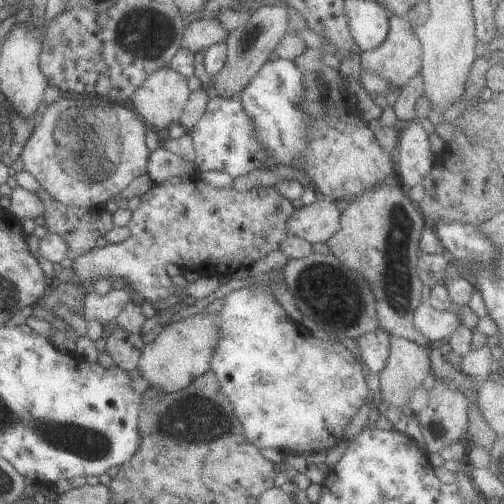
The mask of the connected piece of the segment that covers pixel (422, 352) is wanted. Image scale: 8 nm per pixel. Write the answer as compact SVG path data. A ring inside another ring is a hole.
M388 335L388 357L383 368L378 372L379 394L381 402L385 402L388 407L393 406L400 410L405 410L408 404L410 392L421 388L421 382L429 374L429 349L420 347L413 341Z

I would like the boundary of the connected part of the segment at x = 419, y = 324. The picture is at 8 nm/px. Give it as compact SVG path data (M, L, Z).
M421 302L412 312L412 325L422 337L437 345L441 338L447 338L461 324L463 314L457 314L457 307L440 311Z

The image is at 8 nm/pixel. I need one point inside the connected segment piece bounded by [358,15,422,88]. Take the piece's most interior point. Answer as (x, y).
(397, 59)

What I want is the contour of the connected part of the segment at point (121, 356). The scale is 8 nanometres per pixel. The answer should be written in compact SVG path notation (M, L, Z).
M112 333L105 339L104 352L111 357L115 367L126 372L133 370L144 345L141 337L139 334L128 333L126 336L117 336L116 333Z

